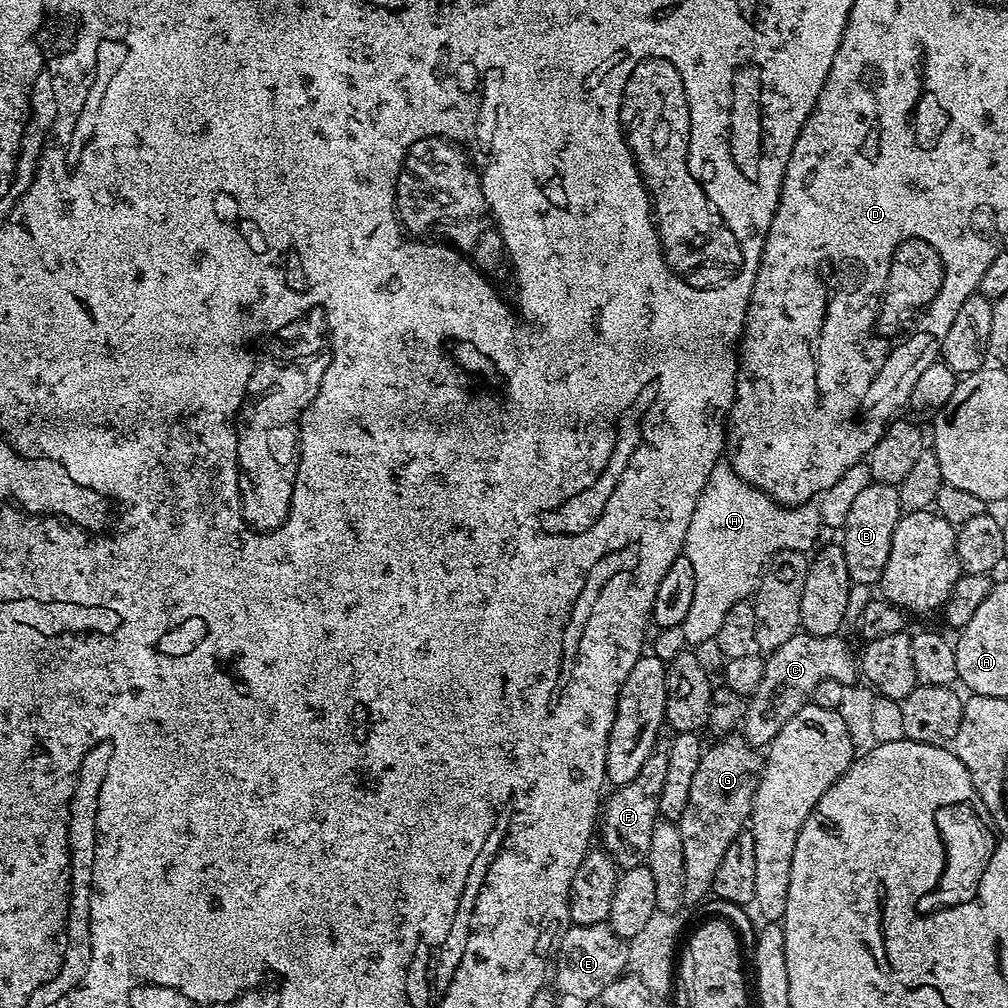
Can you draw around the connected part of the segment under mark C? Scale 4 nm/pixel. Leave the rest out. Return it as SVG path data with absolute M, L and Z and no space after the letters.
M801 630L790 638L790 642L782 642L778 650L767 653L760 679L744 705L743 739L753 746L771 744L778 730L782 730L782 726L809 703L814 686L818 686L820 680L842 682L845 686L852 686L858 680L857 657L854 652L852 656L847 642L840 639L839 635L812 636Z

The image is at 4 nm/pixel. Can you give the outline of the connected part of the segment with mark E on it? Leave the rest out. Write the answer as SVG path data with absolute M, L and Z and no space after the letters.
M607 923L595 924L594 926L582 926L581 924L572 924L563 929L562 935L558 941L558 947L554 952L554 972L556 968L556 986L555 991L561 996L573 996L576 1000L587 1002L593 1000L606 986L625 975L628 968L628 945L614 934L614 930L609 928Z

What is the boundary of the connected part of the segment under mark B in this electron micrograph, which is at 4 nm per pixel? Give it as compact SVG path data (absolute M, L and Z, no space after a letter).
M870 482L858 493L840 529L840 545L845 555L846 570L851 583L872 586L880 578L889 557L893 531L901 518L899 489L892 484Z

